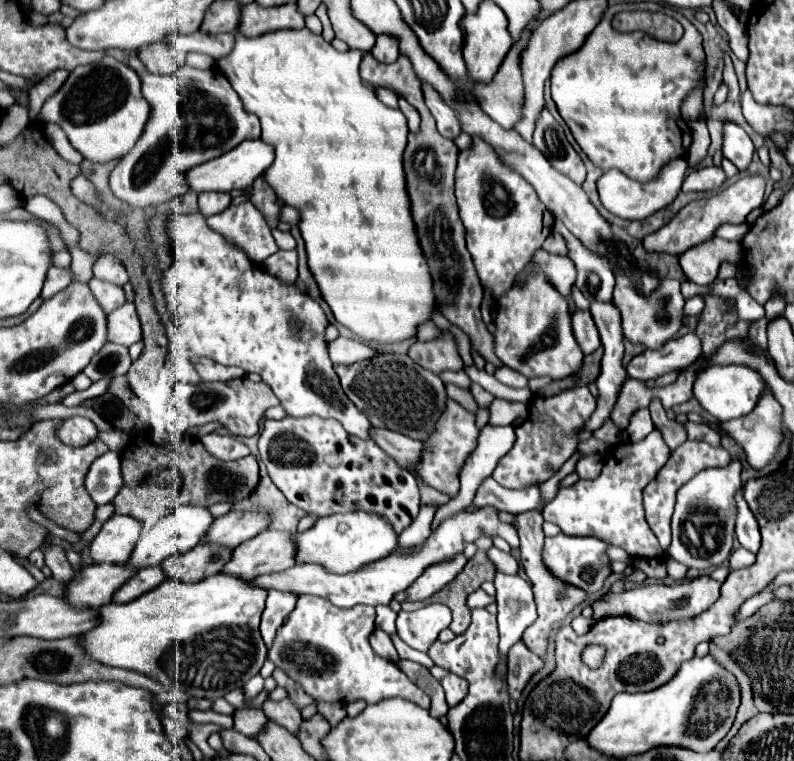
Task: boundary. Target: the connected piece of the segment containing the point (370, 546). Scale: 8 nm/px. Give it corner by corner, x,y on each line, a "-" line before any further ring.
350,512
320,518
310,530
296,534
296,562
300,564
322,564
330,572
354,572
362,566
388,558
398,548
398,534
390,522
374,512

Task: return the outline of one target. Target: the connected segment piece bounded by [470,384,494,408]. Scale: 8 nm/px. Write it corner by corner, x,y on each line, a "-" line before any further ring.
472,384
470,390
472,390
472,394
474,394
474,398
476,398
476,402
478,402
480,408
490,406
490,402
494,400
494,396
490,396
490,392
486,392
486,390
484,390
482,386
478,386
478,384

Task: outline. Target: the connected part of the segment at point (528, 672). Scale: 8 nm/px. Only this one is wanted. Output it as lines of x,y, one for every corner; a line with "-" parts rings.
518,642
508,652
508,690
510,696
518,702
528,680
544,666
544,662
534,656
524,642

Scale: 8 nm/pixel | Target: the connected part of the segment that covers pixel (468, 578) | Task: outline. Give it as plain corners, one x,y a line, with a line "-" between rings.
478,552
472,560
468,560
464,570
454,580
450,584
446,584
440,592
436,592
432,598
428,598
424,602
414,602
414,604
404,602
402,608
418,610
420,606
426,606
430,602
442,602
452,610
452,616
454,616
454,622
450,628
456,634
462,634
470,626
470,608
466,606
468,594
476,592
482,582
494,580
494,574
496,574
494,562
486,556
486,552

